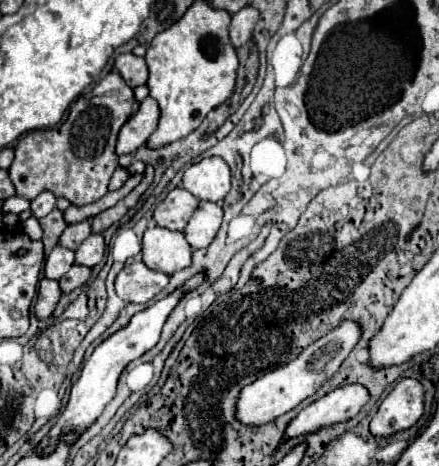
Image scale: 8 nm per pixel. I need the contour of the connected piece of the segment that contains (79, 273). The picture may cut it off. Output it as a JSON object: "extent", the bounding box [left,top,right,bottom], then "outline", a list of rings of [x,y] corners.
{"extent":[59,264,91,292],"outline":[[[73,264],[73,266],[69,268],[69,272],[59,280],[61,290],[63,290],[63,292],[71,292],[71,290],[83,286],[83,284],[89,280],[89,276],[91,276],[91,268]]]}

